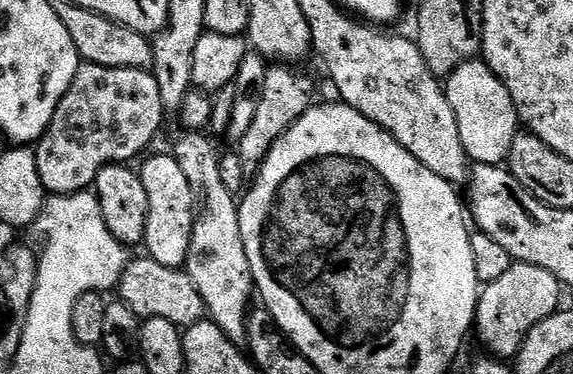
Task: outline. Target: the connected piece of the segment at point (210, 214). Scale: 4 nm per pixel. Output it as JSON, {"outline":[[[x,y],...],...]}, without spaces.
{"outline":[[[198,131],[180,133],[176,144],[170,147],[171,154],[175,155],[178,165],[182,165],[182,173],[190,181],[193,192],[204,191],[204,200],[199,200],[198,210],[194,215],[192,225],[192,236],[190,237],[189,253],[184,262],[183,270],[188,272],[190,281],[194,281],[194,289],[204,302],[207,318],[222,329],[222,333],[237,345],[247,344],[246,321],[252,295],[254,299],[254,284],[250,273],[250,261],[246,261],[246,245],[242,245],[242,229],[240,228],[240,208],[237,196],[226,185],[222,185],[222,173],[220,172],[220,155],[216,147],[207,139],[207,134]]]}

